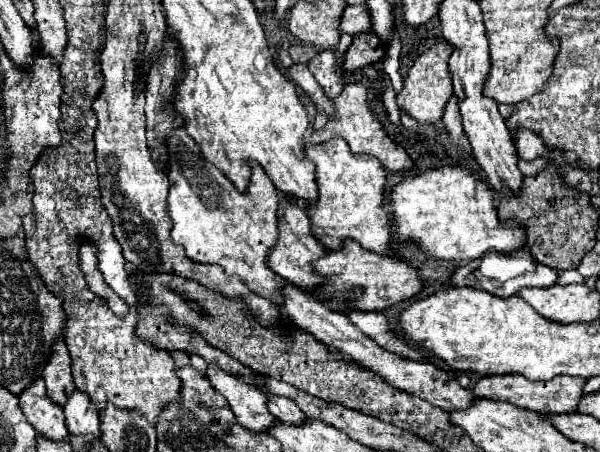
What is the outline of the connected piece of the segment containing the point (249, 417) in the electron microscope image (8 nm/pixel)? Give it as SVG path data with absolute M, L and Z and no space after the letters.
M213 363L209 365L205 375L211 385L227 399L241 427L249 429L251 433L267 433L267 429L275 425L277 419L267 409L267 395L261 393L257 387L239 381Z

